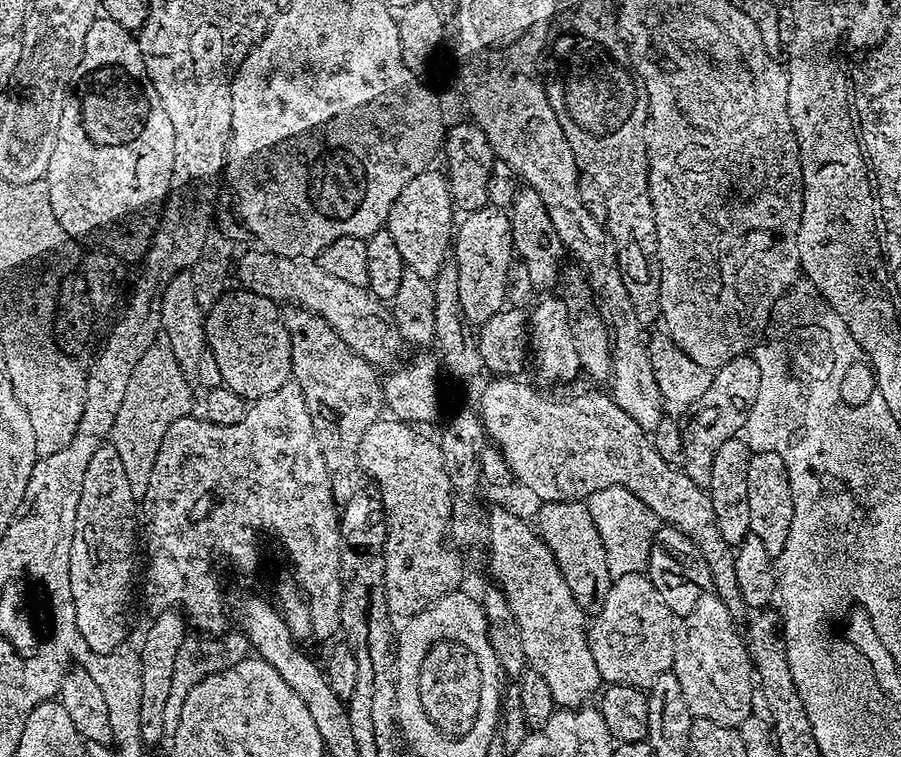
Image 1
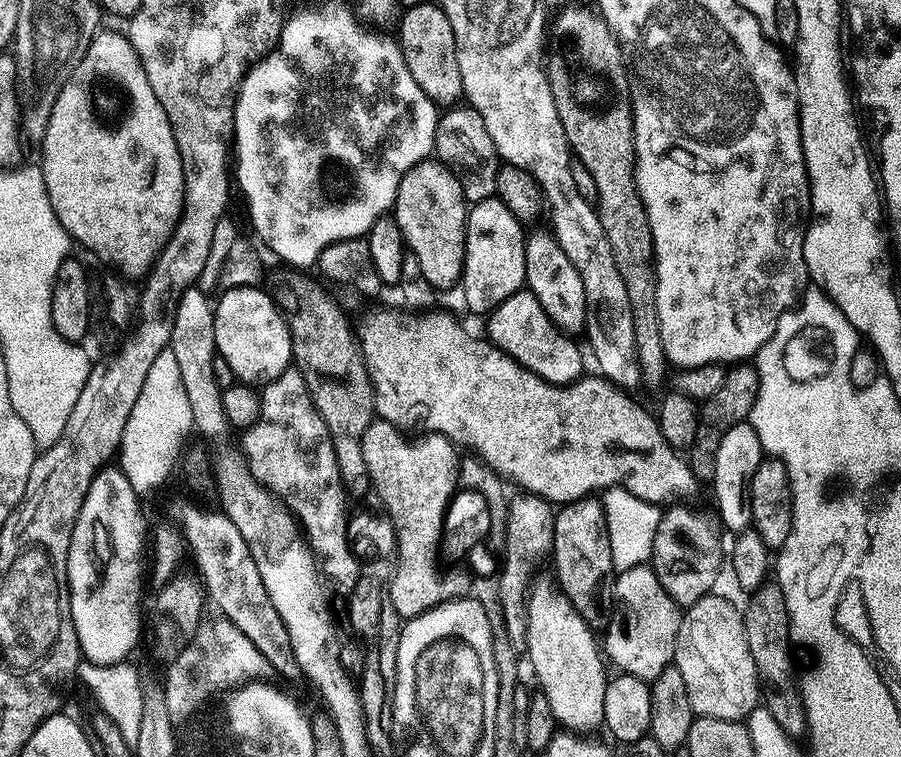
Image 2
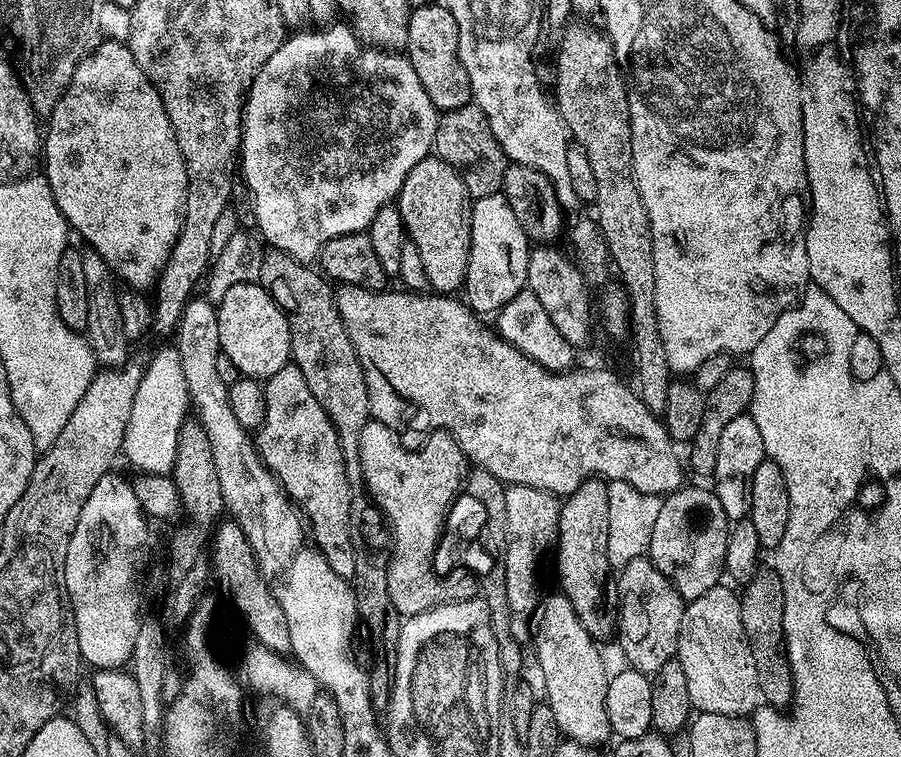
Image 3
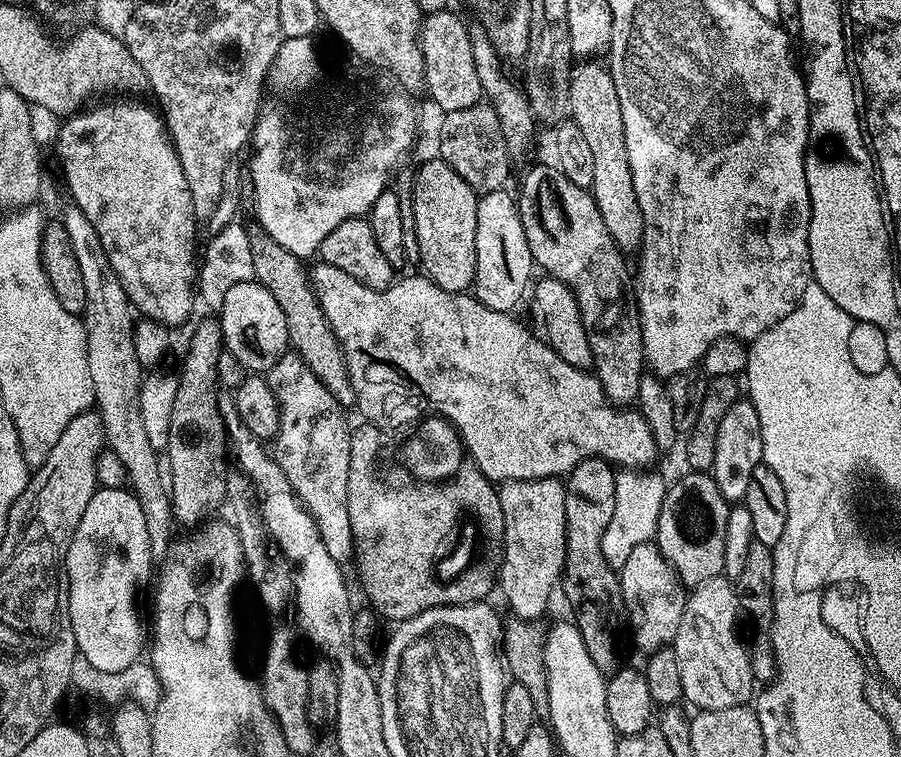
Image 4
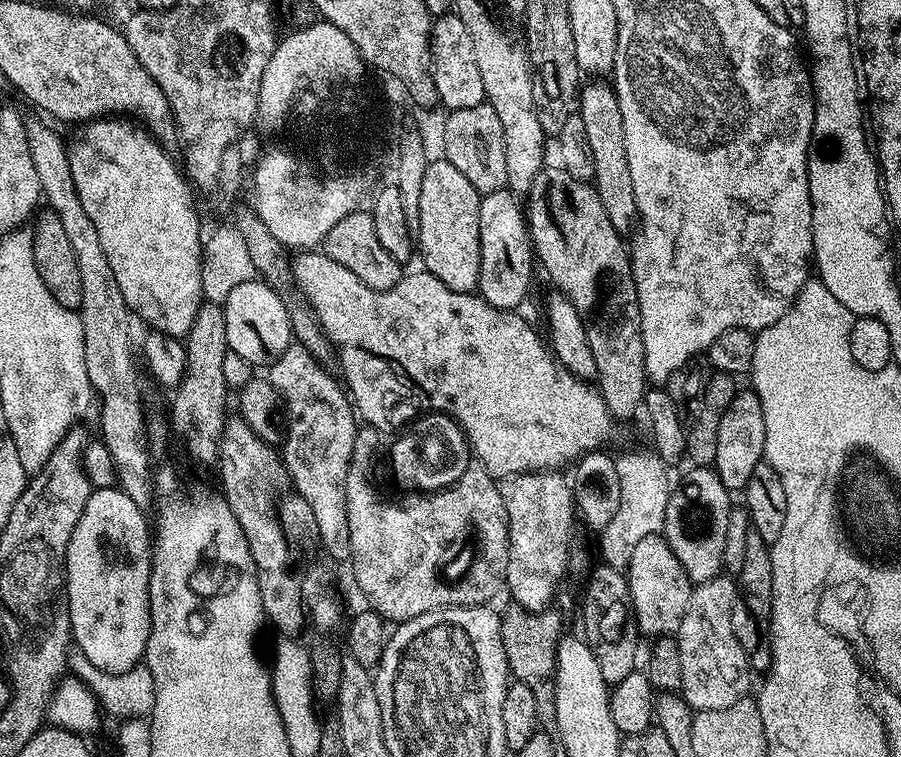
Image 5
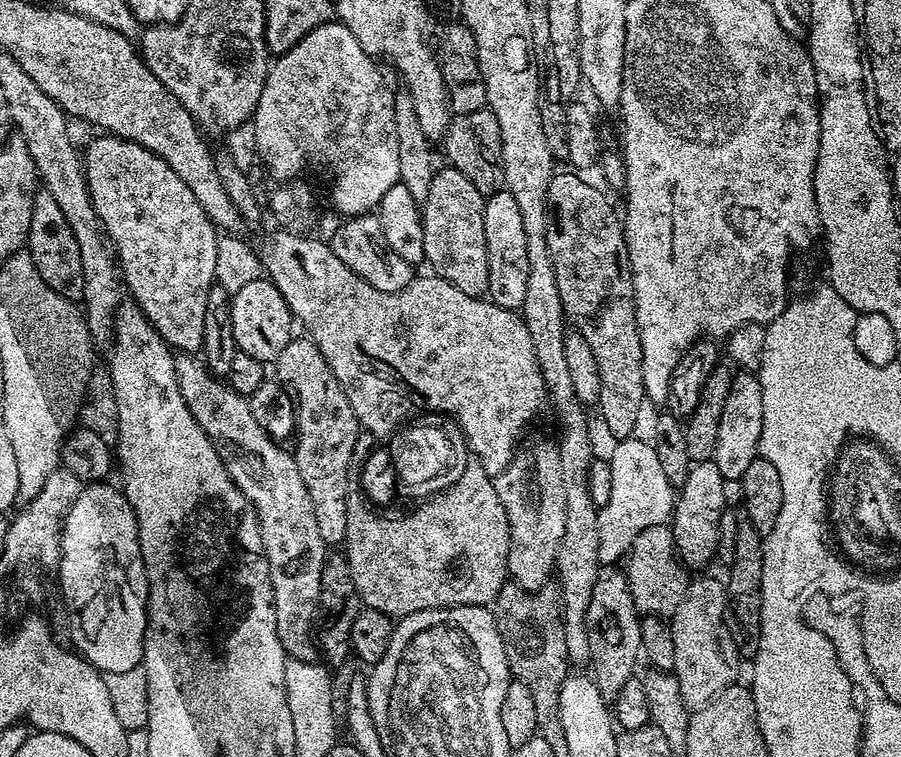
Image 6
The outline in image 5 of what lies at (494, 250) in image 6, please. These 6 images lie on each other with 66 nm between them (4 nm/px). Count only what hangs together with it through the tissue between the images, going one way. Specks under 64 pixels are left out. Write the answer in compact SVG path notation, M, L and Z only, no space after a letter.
M507 187L496 193L486 193L480 197L480 249L482 250L482 266L480 267L479 295L486 303L495 308L509 310L519 309L520 303L528 296L528 287L532 284L532 264L534 268L534 253L532 238L528 235L528 221L525 209L518 201L517 193Z

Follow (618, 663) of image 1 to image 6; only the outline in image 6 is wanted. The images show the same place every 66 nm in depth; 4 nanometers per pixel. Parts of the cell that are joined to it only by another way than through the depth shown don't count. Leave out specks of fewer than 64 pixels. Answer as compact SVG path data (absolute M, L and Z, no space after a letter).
M668 524L650 526L648 529L642 530L642 534L638 534L638 538L634 538L632 550L626 557L626 575L628 588L632 592L634 602L641 613L664 616L675 612L682 602L682 598L688 592L690 576L687 574L689 575L680 559L679 552L676 551L676 539L672 537L672 530Z

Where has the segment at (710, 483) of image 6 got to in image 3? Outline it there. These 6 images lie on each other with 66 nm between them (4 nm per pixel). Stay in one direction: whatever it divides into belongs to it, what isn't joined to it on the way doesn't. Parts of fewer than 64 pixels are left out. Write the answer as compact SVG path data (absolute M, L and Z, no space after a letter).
M690 484L663 497L646 553L647 559L662 570L685 602L702 598L706 590L721 583L720 576L725 575L724 559L730 531L728 515L722 510L722 502L718 502L715 491L711 487L699 488Z

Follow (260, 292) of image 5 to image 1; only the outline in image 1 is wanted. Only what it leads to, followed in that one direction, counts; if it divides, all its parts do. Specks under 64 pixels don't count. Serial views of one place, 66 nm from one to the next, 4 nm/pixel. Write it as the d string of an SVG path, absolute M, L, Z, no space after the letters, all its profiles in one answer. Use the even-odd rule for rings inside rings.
M247 290L229 291L211 305L204 321L207 347L216 355L223 387L244 400L255 402L283 388L293 379L292 339L277 301ZM232 292L232 293L231 293ZM277 308L277 309L276 309Z

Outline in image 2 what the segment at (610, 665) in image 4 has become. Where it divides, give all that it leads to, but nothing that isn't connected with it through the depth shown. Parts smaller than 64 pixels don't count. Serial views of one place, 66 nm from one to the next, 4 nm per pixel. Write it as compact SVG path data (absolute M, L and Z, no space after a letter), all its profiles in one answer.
M585 498L575 500L573 504L565 504L555 513L554 542L550 560L556 563L554 579L560 589L570 598L574 610L580 612L580 619L585 620L589 626L607 621L614 608L614 573L616 567L610 558L610 534L606 530L606 518L604 517L604 506L599 499Z

